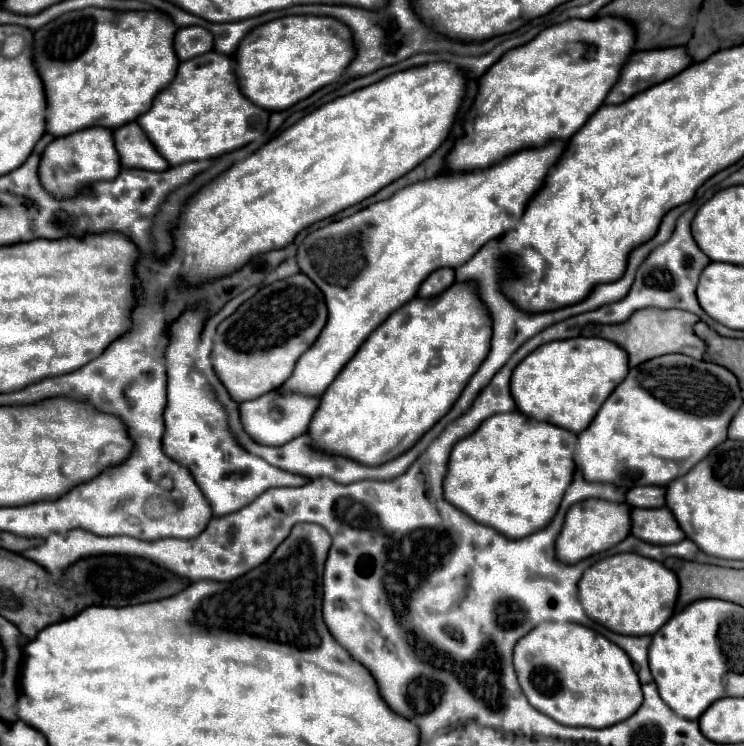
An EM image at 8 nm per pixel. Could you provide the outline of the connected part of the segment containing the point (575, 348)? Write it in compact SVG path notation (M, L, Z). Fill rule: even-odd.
M570 338L556 340L536 348L512 372L512 396L520 412L562 426L572 432L582 432L608 398L608 392L628 374L628 354L604 338Z

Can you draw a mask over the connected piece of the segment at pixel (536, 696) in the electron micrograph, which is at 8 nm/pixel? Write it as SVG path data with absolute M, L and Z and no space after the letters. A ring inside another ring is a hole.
M544 622L530 630L514 648L514 668L528 702L564 726L606 728L632 716L642 704L642 690L630 658L602 634L572 622Z

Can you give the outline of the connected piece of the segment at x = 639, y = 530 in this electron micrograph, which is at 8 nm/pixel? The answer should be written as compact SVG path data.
M668 508L654 510L632 510L632 534L650 544L676 544L684 540L684 532L676 524L676 518Z

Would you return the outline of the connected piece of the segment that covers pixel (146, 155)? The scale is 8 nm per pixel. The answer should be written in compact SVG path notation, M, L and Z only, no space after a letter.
M136 122L124 124L114 132L114 146L122 168L148 168L152 172L164 172L168 168L168 162L156 152Z

